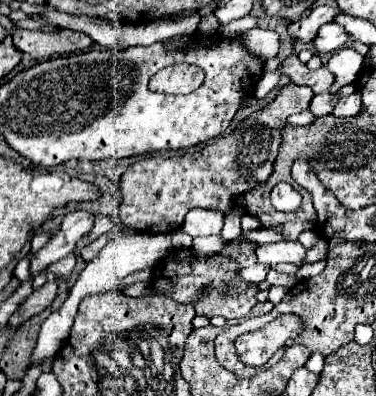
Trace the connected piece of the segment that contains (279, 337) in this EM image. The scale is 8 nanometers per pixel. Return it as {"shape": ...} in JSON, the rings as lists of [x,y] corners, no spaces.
{"shape":[[[283,314],[255,332],[247,332],[245,334],[247,340],[245,340],[245,336],[239,336],[235,342],[237,356],[241,356],[245,366],[259,368],[279,348],[283,348],[287,340],[295,340],[303,330],[305,328],[301,318],[297,318],[295,314]]]}

